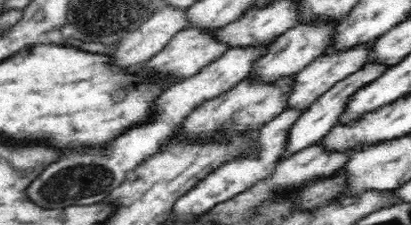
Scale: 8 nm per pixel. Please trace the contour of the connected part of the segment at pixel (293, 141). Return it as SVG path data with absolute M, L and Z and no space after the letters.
M364 63L362 69L337 81L329 90L320 94L305 110L301 110L293 125L288 128L287 136L283 143L283 150L279 155L280 161L292 157L292 154L296 154L298 151L318 144L321 137L326 135L332 126L338 124L336 123L337 117L345 108L348 96L353 91L356 91L356 88L362 87L365 83L376 79L376 76L379 76L386 68L388 68L386 65L380 65L379 63Z

